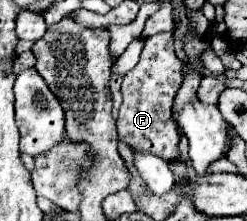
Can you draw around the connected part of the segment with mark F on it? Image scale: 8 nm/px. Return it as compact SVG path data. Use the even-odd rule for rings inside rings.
M157 33L145 39L139 63L123 77L121 83L123 103L119 109L117 129L119 129L119 139L127 143L131 149L141 153L151 153L167 161L177 157L179 133L171 117L171 107L183 83L181 67L183 63L175 55L171 33Z

